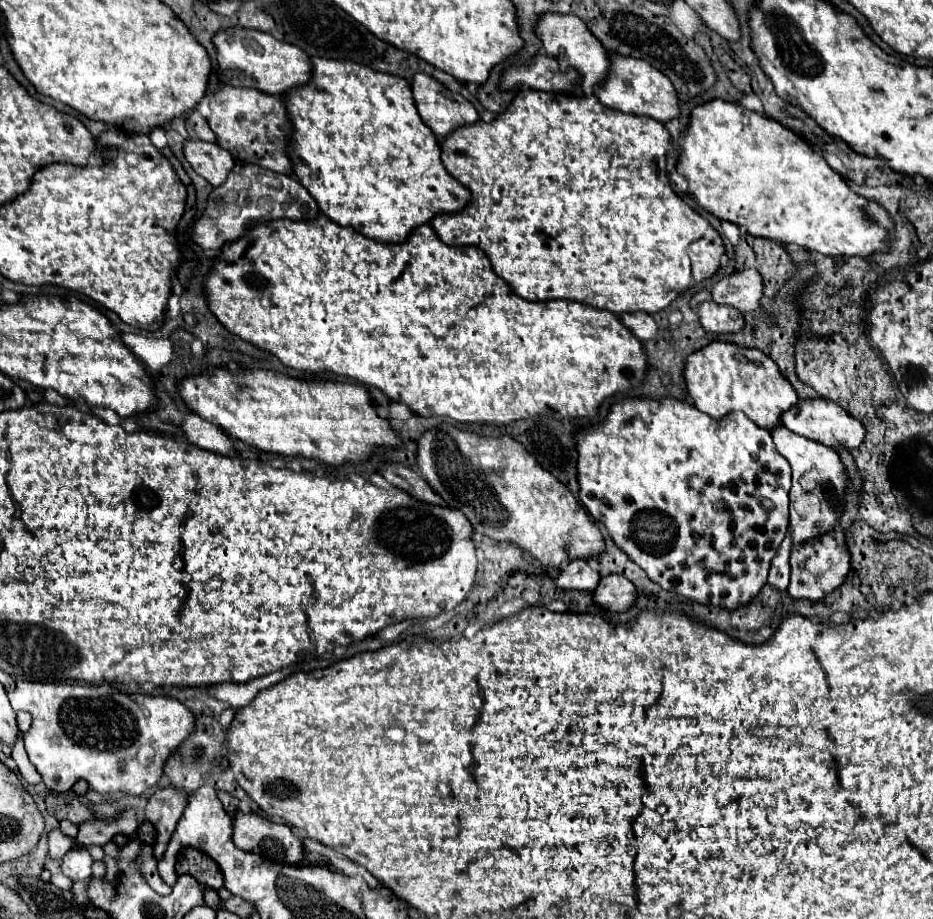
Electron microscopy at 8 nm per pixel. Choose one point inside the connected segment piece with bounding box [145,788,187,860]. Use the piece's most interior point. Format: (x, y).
(165, 807)

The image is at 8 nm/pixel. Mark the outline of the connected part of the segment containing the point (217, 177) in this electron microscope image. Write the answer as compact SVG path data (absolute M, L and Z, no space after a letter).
M187 140L185 142L185 158L193 166L193 170L203 176L213 188L221 186L235 162L229 152L221 150L221 146L203 142L203 140Z

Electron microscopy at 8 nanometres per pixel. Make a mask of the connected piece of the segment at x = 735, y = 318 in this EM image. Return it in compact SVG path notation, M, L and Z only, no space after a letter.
M703 302L699 306L699 322L705 332L711 334L735 334L745 326L745 318L739 310L717 306L715 302Z

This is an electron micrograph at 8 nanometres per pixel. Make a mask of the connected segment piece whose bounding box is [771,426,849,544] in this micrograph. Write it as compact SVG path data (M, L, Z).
M781 426L781 430L773 430L771 436L775 448L787 458L793 470L793 486L789 492L789 534L793 538L793 544L805 544L817 534L833 532L845 512L849 486L849 474L839 454L835 450L829 450L827 446L821 446L819 442L809 442L809 438L793 434L785 426Z

